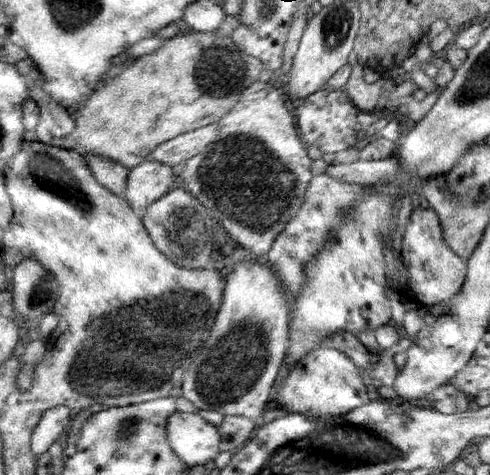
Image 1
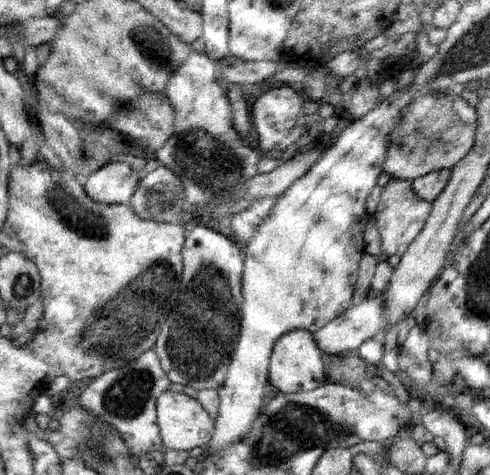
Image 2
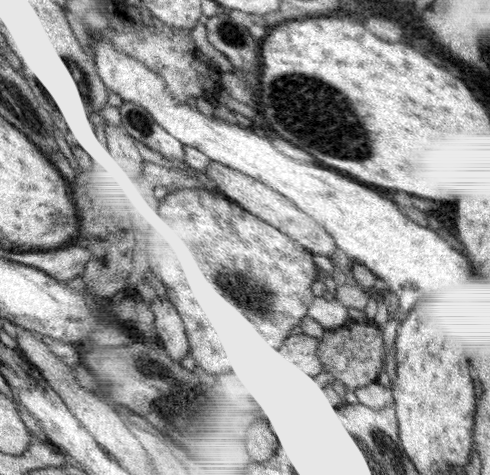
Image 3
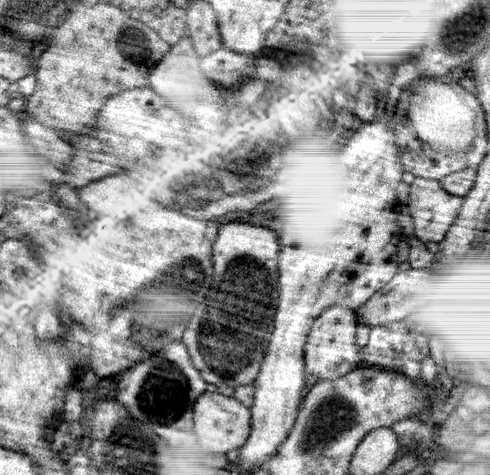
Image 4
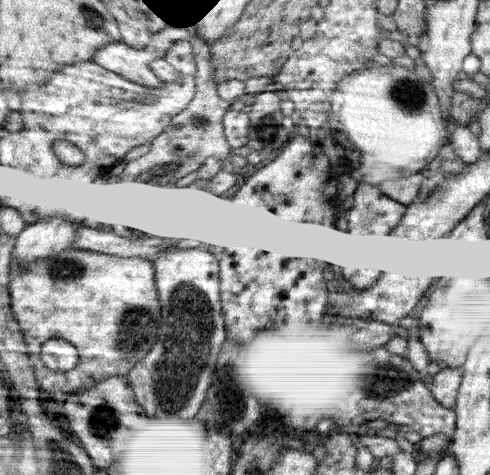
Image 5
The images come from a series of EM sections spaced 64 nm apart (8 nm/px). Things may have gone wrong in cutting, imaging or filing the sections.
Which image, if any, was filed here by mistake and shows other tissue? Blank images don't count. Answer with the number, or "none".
3

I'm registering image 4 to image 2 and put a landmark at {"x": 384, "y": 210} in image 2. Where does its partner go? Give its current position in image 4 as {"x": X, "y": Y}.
{"x": 416, "y": 202}

